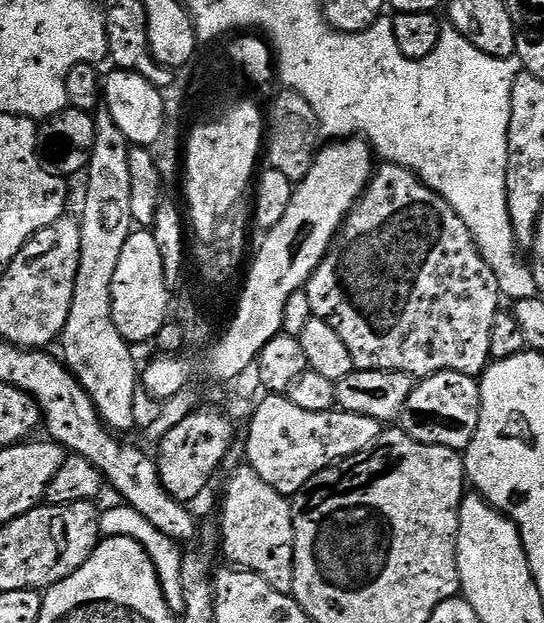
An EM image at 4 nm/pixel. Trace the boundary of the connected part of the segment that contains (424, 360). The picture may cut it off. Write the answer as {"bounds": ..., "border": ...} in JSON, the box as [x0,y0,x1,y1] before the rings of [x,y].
{"bounds":[306,162,502,378],"border":[[[384,162],[373,171],[368,187],[356,201],[352,211],[348,213],[348,219],[340,228],[340,233],[336,235],[332,245],[329,246],[328,253],[324,255],[322,262],[308,279],[306,291],[310,298],[313,317],[326,322],[326,326],[334,326],[338,338],[346,342],[346,350],[350,350],[353,365],[359,370],[405,372],[413,378],[433,376],[439,372],[457,372],[479,377],[490,363],[490,334],[494,327],[494,318],[502,311],[498,278],[494,278],[494,270],[486,266],[480,248],[476,245],[476,239],[470,234],[466,222],[458,218],[454,206],[450,206],[450,202],[446,202],[446,198],[442,198],[430,186],[423,184],[419,176],[408,168]]]}

